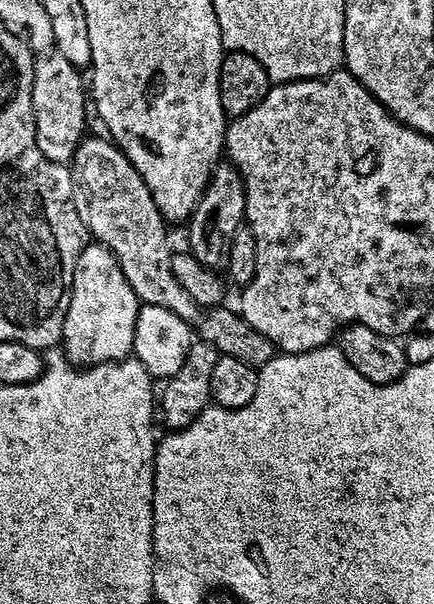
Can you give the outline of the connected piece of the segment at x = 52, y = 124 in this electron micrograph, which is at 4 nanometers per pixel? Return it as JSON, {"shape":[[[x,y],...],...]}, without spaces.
{"shape":[[[44,54],[37,59],[34,74],[34,122],[37,128],[38,147],[46,158],[54,163],[67,165],[76,155],[76,147],[85,139],[84,100],[86,104],[86,80],[81,69],[66,58]]]}

